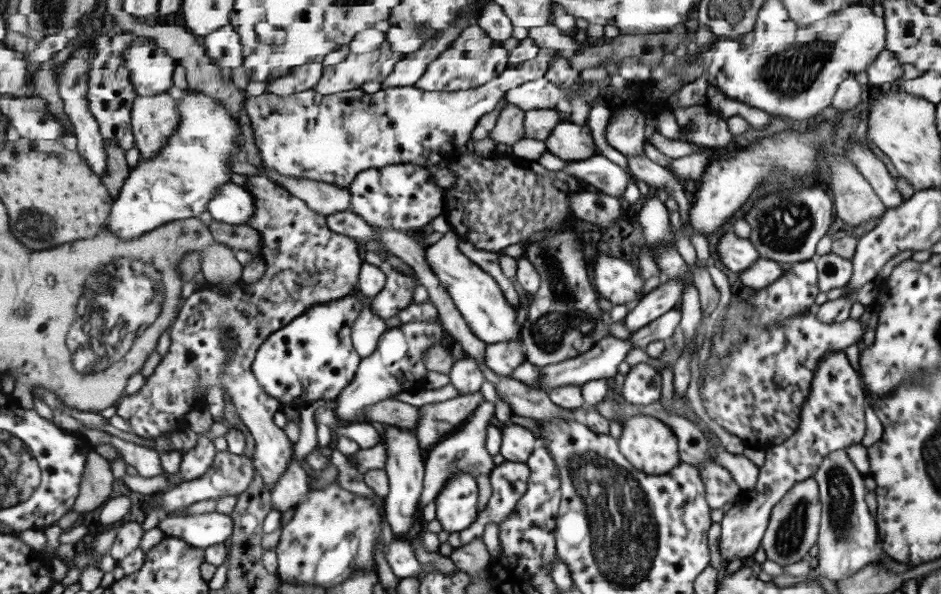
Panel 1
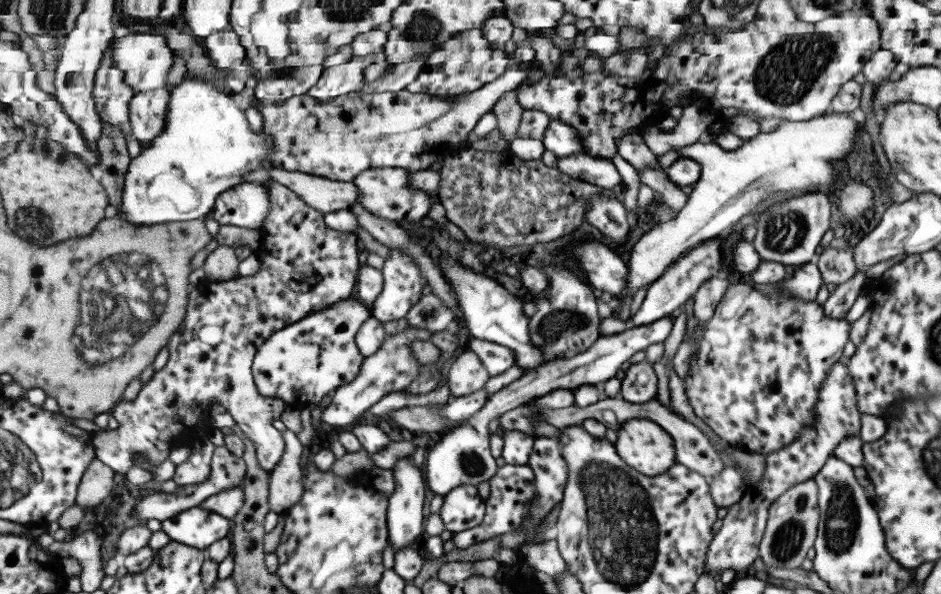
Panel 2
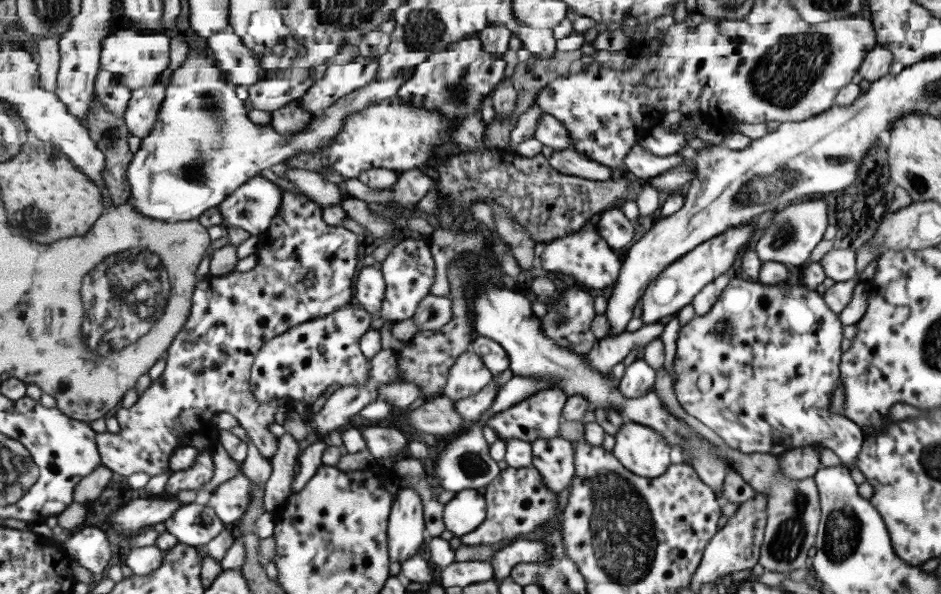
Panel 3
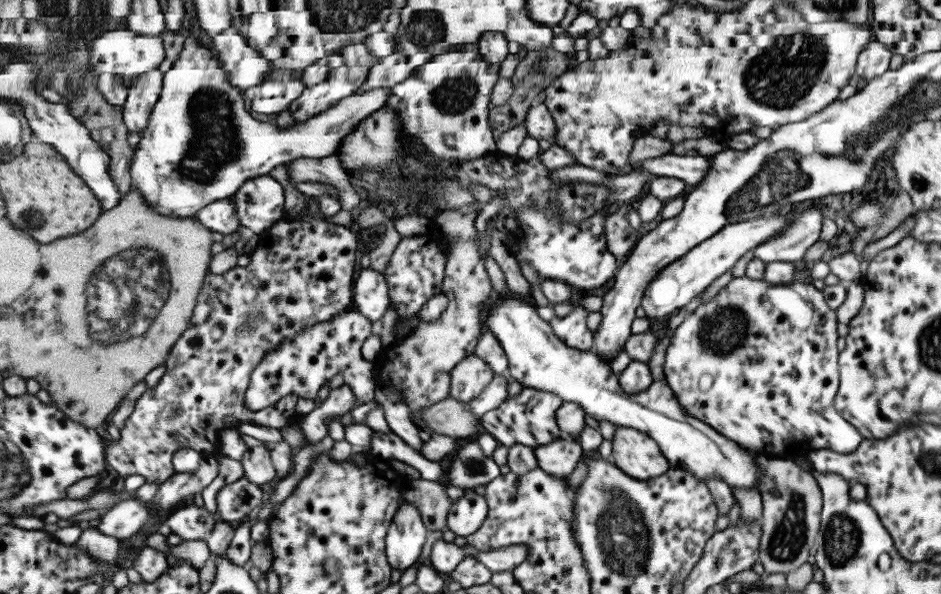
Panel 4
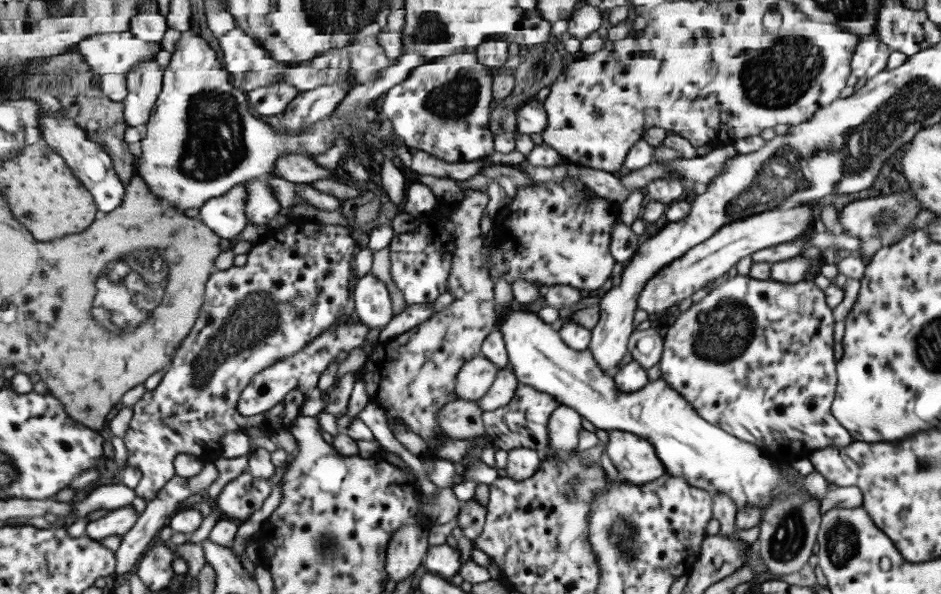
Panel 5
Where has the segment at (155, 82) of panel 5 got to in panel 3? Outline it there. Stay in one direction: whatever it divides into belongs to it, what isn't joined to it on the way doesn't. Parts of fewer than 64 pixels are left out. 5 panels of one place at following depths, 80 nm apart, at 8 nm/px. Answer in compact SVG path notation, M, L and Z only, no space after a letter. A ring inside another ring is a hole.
M158 80L149 88L133 91L130 106L124 116L129 132L133 136L142 139L151 136L158 122L159 112L166 102L167 87Z

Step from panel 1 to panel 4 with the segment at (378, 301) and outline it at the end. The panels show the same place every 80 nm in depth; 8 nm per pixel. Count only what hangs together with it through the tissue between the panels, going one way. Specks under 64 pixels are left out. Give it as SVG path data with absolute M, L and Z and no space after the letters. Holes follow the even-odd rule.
M436 231L427 232L424 237L420 235L402 237L393 252L384 275L386 281L390 283L390 299L397 309L398 316L418 314L426 302L443 292L448 253L439 251L447 250L438 248L440 241Z

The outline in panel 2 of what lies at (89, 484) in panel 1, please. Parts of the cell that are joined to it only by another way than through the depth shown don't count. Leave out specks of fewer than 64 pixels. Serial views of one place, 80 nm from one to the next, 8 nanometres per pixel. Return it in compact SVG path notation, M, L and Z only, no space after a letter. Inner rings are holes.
M97 457L85 474L78 491L77 505L83 508L92 508L103 505L103 502L113 493L115 487L115 470L103 464Z

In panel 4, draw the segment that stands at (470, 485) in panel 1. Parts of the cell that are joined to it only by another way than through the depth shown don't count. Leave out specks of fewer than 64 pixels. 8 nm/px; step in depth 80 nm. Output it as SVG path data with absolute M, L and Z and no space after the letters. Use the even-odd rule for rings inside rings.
M469 489L462 497L453 501L453 508L449 512L448 529L455 535L468 537L477 533L488 518L488 502L485 496L477 494L473 489Z

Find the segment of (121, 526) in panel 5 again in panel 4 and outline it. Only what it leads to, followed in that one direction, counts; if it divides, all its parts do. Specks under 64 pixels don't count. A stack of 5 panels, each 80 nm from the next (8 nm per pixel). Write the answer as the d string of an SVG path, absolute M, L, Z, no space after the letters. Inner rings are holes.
M136 498L118 502L105 516L102 516L97 530L121 540L131 538L145 527L151 519L149 505Z

